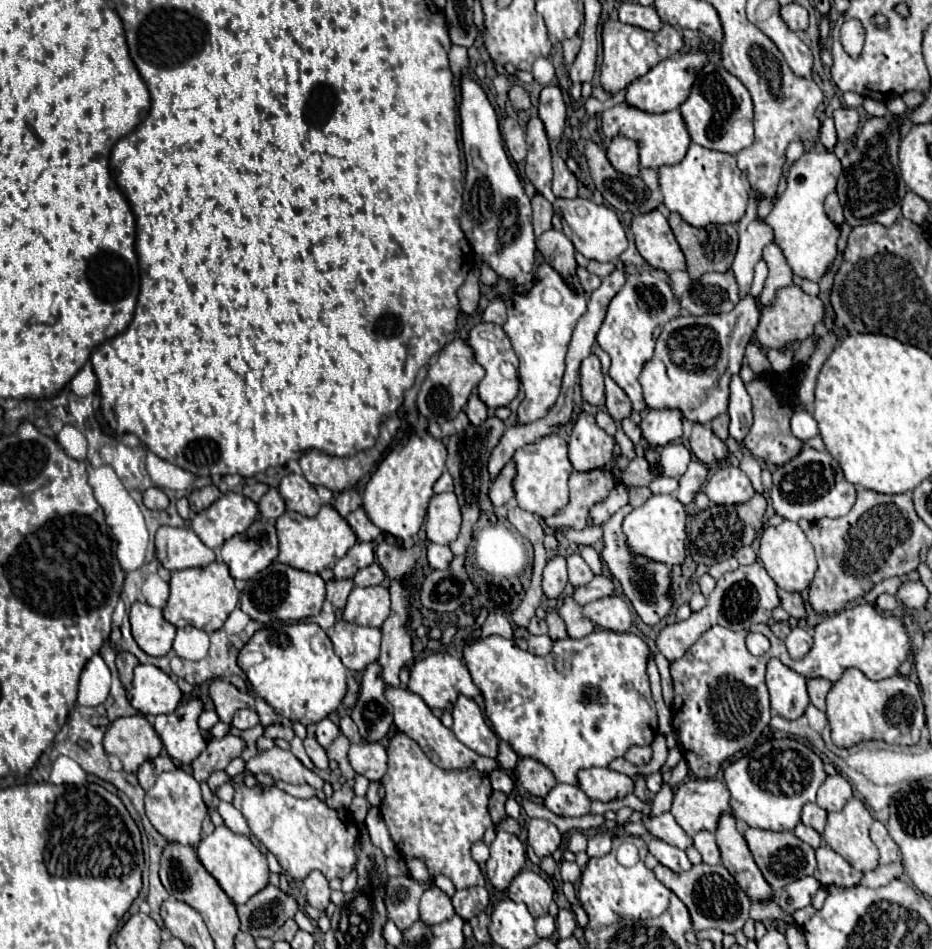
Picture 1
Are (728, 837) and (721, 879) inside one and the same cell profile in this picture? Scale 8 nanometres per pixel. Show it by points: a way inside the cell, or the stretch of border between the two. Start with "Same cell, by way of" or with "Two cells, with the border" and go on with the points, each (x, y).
Two cells, with the border (722, 864), (731, 873), (731, 876), (735, 878), (737, 884), (739, 884), (739, 886), (743, 889), (743, 892), (747, 894), (752, 903)

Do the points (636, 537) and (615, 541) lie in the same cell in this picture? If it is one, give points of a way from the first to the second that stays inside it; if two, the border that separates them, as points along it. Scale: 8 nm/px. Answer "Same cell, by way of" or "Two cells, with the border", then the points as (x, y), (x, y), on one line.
Two cells, with the border (633, 508), (633, 511), (622, 523), (622, 529), (626, 536), (629, 550), (636, 555), (645, 556), (649, 560), (666, 564)

